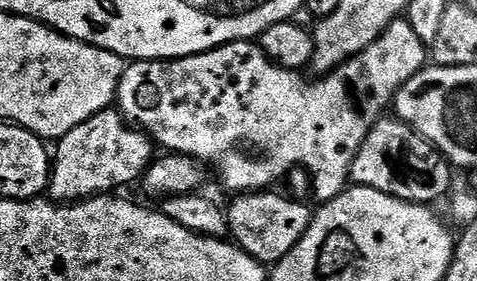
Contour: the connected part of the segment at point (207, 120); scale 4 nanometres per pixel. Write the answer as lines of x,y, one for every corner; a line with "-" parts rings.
398,17
374,43
367,45
367,49
363,49
358,55
354,55
352,59
341,64
340,67
336,67
334,71
317,77
313,84
309,84
304,79
304,74
277,66
256,42
238,41
236,43
225,43
222,47
216,47
198,55
188,55
182,59
143,59
130,62
126,66
125,72
121,74
115,103
126,120
144,131
158,148
165,147
161,149
178,155
190,155
198,161
205,160
205,157
221,159
221,175
225,178
226,185
233,190
233,193
252,193
272,188
277,185
273,183
279,182
288,171
293,171
296,167
302,167
313,178
313,191
318,195
318,200
324,201
333,199
345,190
350,182
349,170
367,137
367,133
376,125
377,120
386,114
385,106
388,103
390,106
396,100
399,88
407,81
411,81
411,77
415,77
420,71
424,71
426,66
426,40
419,33
415,33
415,29
410,25
408,18

